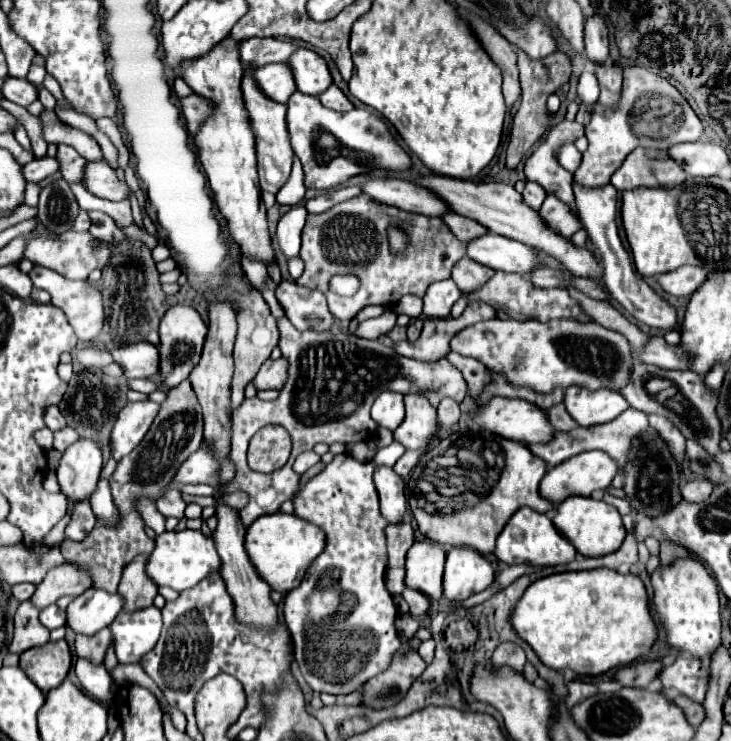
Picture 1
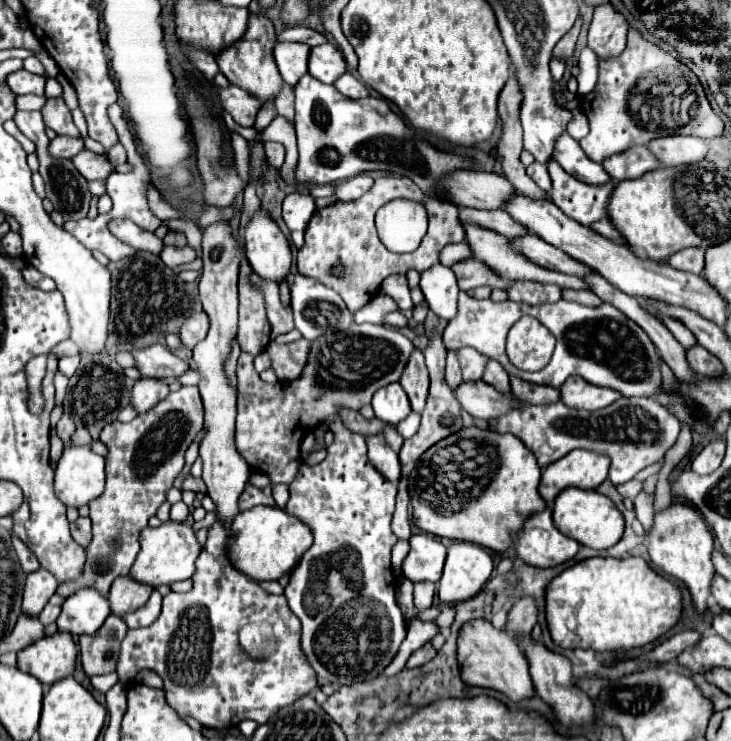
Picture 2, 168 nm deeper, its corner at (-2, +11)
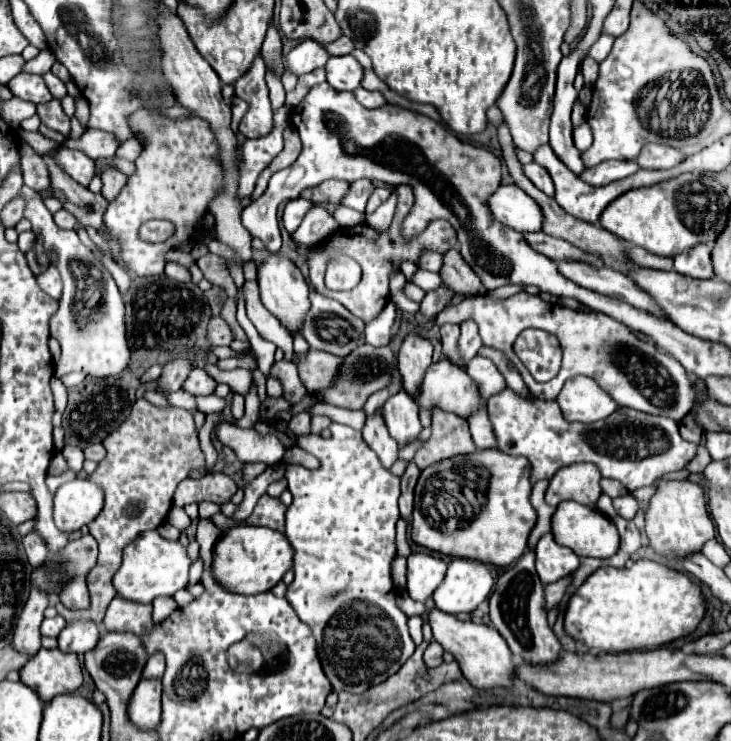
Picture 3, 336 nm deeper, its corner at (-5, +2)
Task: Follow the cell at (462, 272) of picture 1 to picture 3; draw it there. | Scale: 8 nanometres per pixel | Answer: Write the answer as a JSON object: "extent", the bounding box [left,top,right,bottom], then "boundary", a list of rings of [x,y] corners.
{"extent":[420,252,442,272],"boundary":[[[426,252],[426,256],[420,260],[422,264],[422,268],[426,268],[426,270],[430,270],[430,272],[440,272],[440,268],[442,268],[442,256],[440,254],[436,254],[436,252]]]}

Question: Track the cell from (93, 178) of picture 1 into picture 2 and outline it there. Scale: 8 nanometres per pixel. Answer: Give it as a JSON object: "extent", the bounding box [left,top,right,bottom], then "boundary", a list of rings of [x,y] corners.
{"extent":[71,149,113,181],"boundary":[[[83,149],[81,153],[77,153],[75,157],[71,157],[73,165],[77,167],[77,171],[87,179],[87,181],[95,181],[95,179],[105,179],[113,173],[111,163],[97,153],[91,153],[87,149]]]}

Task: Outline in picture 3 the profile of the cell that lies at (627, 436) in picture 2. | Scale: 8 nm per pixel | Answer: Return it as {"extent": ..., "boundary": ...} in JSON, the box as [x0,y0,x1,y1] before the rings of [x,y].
{"extent":[488,388,696,492],"boundary":[[[504,388],[502,392],[488,398],[488,416],[492,422],[492,430],[498,442],[498,450],[514,456],[524,456],[532,464],[532,482],[538,480],[550,480],[556,470],[576,464],[576,462],[592,462],[600,468],[604,478],[618,480],[628,492],[634,492],[642,486],[652,486],[656,478],[662,474],[682,470],[692,456],[696,454],[696,444],[686,442],[680,432],[678,424],[672,418],[666,416],[652,416],[646,412],[638,412],[632,408],[618,408],[610,418],[598,420],[594,424],[582,424],[582,422],[566,422],[562,418],[558,402],[544,402],[544,400],[524,400],[514,390]]]}

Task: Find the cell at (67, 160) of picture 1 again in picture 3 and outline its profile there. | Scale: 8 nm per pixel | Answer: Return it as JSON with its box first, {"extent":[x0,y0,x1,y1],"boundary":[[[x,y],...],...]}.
{"extent":[38,98,70,138],"boundary":[[[54,98],[54,100],[46,102],[46,104],[40,104],[38,110],[40,110],[38,116],[40,116],[40,120],[42,120],[44,126],[48,126],[48,128],[52,128],[52,130],[56,130],[60,134],[64,134],[66,138],[70,136],[70,118],[64,114],[64,110],[60,106],[60,100]]]}

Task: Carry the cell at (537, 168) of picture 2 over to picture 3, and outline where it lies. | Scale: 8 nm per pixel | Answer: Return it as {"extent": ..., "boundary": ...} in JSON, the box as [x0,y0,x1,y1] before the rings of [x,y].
{"extent":[524,164,554,196],"boundary":[[[526,164],[524,166],[524,174],[532,180],[532,184],[536,186],[536,188],[540,188],[544,194],[548,194],[548,196],[554,196],[554,184],[552,184],[552,178],[550,178],[550,174],[546,172],[546,168],[542,168],[542,166],[538,166],[538,164]]]}

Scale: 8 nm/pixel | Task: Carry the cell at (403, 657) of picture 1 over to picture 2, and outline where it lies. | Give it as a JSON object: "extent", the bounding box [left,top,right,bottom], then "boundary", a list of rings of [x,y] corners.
{"extent":[407,641,435,667],"boundary":[[[427,641],[423,647],[419,647],[407,661],[407,667],[419,667],[419,665],[425,665],[427,661],[431,661],[435,657],[435,649],[431,645],[431,641]]]}

